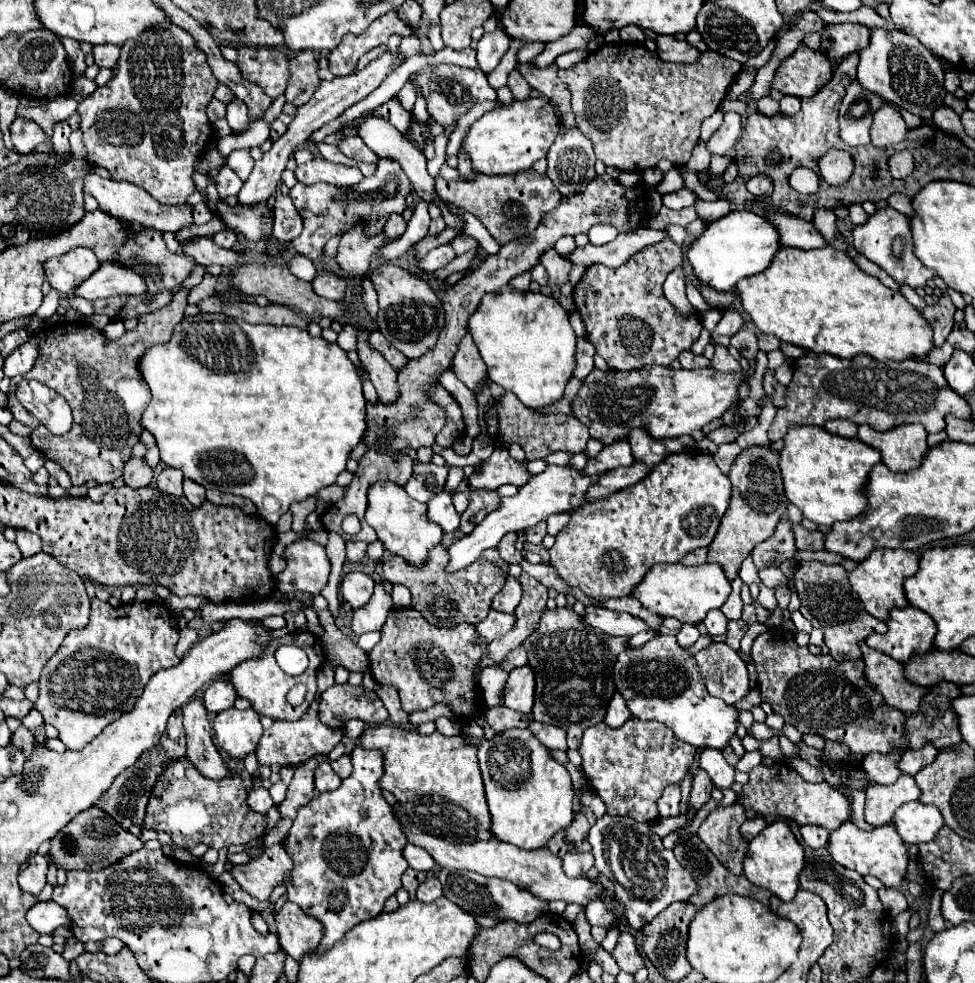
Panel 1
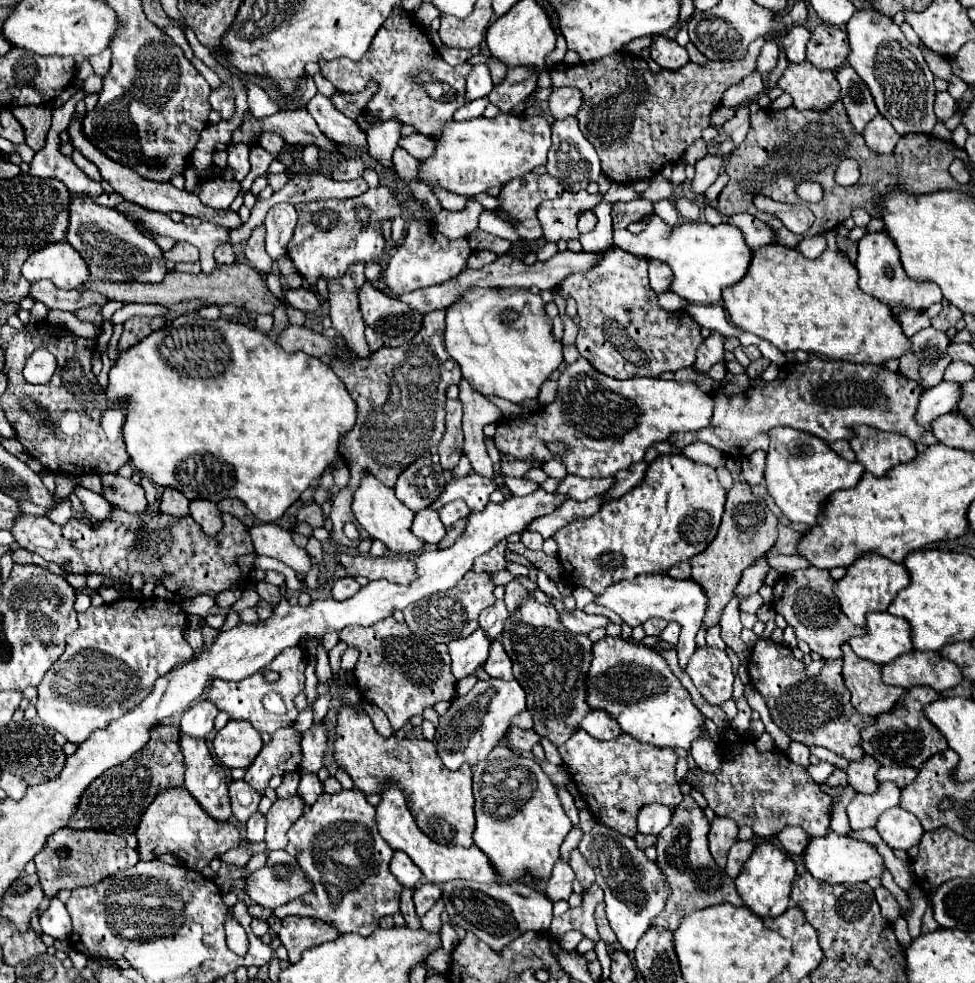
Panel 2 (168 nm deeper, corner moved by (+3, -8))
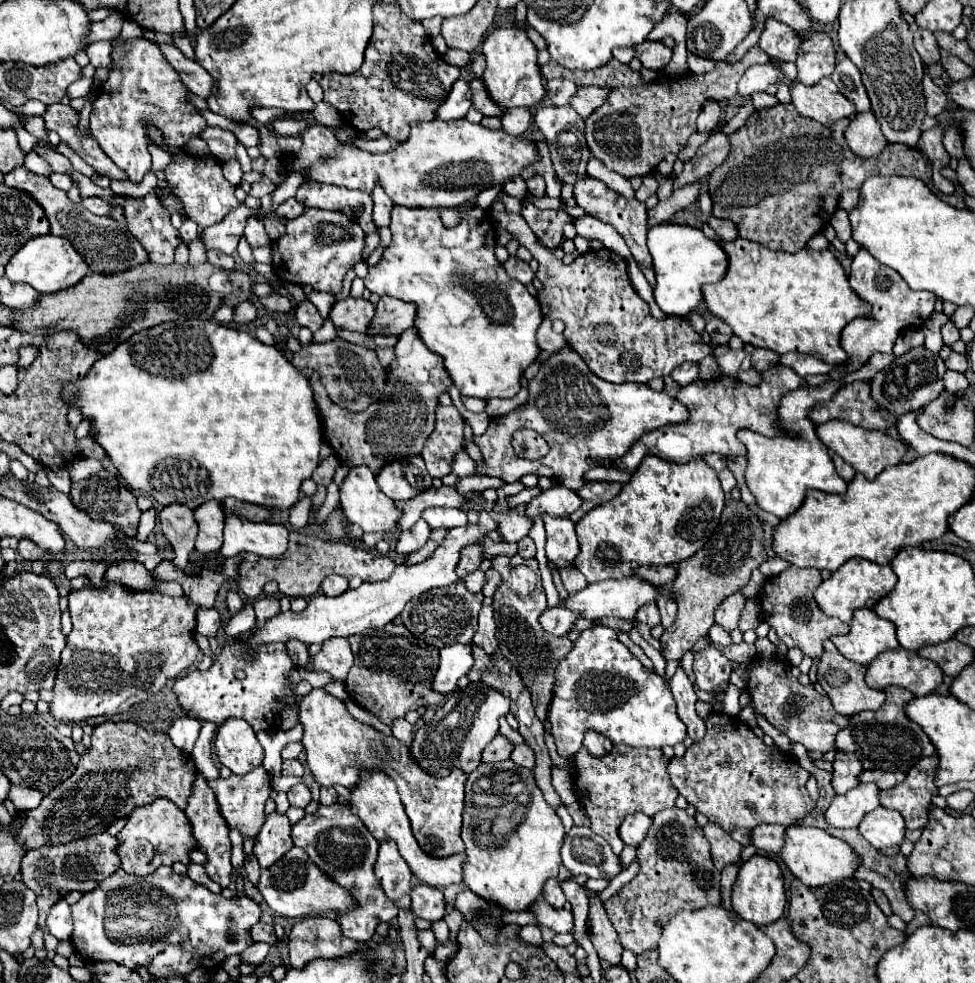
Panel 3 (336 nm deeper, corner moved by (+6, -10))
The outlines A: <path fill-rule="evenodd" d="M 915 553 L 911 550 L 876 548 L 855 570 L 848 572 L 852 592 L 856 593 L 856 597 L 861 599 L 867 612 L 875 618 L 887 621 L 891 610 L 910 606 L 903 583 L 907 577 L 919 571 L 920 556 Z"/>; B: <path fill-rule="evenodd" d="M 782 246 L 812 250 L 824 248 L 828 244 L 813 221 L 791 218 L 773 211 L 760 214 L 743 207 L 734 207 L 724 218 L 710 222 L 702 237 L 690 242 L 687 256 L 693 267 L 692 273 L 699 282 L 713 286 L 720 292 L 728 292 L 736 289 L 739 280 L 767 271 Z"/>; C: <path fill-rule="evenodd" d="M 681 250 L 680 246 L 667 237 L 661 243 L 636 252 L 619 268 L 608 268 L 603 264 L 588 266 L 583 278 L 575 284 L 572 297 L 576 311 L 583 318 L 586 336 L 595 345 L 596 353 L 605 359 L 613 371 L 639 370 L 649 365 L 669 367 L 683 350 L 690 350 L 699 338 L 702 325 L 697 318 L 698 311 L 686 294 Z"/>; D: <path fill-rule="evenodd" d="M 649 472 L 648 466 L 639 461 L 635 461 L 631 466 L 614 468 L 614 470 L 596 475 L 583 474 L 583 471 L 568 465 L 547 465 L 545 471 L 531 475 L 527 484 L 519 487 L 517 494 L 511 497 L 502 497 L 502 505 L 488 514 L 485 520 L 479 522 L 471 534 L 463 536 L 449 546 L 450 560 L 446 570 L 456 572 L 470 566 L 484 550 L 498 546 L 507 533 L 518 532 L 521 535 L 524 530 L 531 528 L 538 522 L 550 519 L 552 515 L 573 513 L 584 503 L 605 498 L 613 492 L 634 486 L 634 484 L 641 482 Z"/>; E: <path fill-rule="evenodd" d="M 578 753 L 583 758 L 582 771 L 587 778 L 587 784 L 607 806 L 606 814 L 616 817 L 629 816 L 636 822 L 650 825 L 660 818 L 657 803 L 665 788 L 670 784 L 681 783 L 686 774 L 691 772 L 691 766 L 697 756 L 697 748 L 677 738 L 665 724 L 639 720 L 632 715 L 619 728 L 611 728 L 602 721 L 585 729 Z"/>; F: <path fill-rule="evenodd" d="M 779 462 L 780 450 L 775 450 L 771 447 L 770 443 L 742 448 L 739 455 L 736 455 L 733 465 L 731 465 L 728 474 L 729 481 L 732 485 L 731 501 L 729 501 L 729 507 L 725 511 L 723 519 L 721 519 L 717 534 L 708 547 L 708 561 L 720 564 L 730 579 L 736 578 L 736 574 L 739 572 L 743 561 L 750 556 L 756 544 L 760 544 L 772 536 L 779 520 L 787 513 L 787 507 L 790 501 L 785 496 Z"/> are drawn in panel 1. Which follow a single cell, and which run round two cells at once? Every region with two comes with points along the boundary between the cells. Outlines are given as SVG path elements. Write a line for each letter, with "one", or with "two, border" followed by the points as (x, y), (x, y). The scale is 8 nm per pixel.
A: one
B: two, border (765, 214), (776, 227), (782, 245)
C: two, border (680, 267), (675, 267), (666, 276), (662, 291), (680, 317), (696, 316)
D: two, border (604, 473), (586, 492), (586, 502)
E: one
F: one

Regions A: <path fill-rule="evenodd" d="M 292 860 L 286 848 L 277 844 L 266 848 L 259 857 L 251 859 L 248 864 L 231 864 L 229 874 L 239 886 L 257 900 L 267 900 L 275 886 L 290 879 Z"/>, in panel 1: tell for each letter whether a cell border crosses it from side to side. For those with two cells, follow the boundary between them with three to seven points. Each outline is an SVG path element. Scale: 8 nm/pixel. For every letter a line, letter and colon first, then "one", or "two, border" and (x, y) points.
A: one

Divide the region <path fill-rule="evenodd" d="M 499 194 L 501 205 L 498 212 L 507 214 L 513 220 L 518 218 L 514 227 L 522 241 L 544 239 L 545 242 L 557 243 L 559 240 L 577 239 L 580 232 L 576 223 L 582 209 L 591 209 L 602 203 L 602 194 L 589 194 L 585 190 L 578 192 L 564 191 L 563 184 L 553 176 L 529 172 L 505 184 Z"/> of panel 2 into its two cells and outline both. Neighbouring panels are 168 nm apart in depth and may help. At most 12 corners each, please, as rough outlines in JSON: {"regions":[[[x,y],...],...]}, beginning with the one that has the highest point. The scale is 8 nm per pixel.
{"regions":[[[529,172],[499,194],[522,241],[542,239],[537,210],[562,195],[560,180]],[[564,191],[543,202],[537,218],[544,241],[577,239],[582,209],[602,194]]]}

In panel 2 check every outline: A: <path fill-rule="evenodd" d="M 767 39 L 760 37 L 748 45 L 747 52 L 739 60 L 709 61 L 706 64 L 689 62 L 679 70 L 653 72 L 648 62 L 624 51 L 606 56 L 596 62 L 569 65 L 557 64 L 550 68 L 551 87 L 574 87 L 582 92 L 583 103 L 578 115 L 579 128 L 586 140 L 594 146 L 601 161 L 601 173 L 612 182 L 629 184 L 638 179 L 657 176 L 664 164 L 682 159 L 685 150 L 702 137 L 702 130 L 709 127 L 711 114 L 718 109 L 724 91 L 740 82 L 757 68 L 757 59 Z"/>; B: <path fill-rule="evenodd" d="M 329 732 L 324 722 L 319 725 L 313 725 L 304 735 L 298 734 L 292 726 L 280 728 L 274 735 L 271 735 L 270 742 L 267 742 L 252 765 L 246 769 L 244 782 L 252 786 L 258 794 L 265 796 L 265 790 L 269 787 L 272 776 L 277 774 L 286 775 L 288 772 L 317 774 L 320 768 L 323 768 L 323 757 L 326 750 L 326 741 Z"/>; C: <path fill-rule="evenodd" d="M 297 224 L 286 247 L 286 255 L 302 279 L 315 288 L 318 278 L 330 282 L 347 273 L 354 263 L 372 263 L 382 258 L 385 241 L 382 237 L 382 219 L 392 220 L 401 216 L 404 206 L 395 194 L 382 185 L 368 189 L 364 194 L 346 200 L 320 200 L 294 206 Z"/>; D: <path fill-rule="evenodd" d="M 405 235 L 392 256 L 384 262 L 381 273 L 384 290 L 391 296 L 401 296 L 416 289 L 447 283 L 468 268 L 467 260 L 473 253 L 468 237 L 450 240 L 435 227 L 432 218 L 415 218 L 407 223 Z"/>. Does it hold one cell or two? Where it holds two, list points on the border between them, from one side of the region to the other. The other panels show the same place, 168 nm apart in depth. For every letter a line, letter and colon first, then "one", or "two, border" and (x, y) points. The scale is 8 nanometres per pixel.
A: one
B: two, border (303, 735), (299, 741), (301, 751), (300, 767), (296, 770)
C: one
D: one

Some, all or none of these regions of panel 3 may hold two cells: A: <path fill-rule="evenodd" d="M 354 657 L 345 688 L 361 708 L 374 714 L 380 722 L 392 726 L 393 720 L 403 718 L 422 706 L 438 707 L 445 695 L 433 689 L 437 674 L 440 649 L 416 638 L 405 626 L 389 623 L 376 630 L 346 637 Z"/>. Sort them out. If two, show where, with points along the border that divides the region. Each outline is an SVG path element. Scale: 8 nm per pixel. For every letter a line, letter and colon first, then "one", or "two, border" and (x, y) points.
A: one

